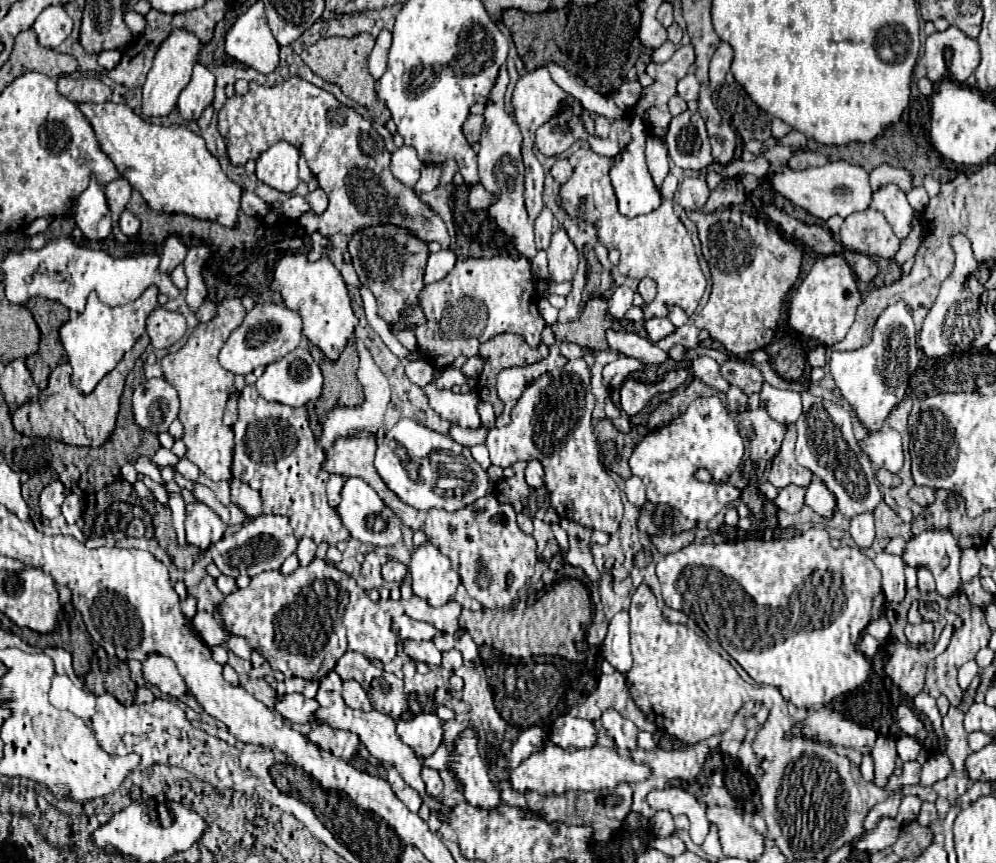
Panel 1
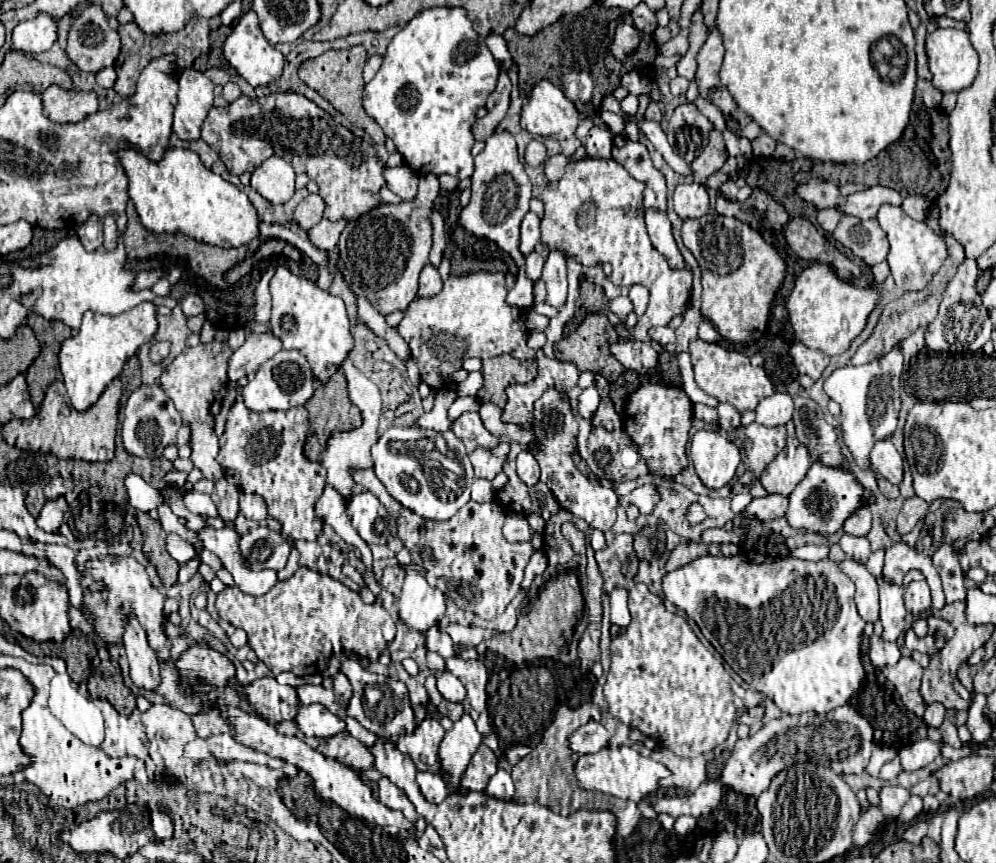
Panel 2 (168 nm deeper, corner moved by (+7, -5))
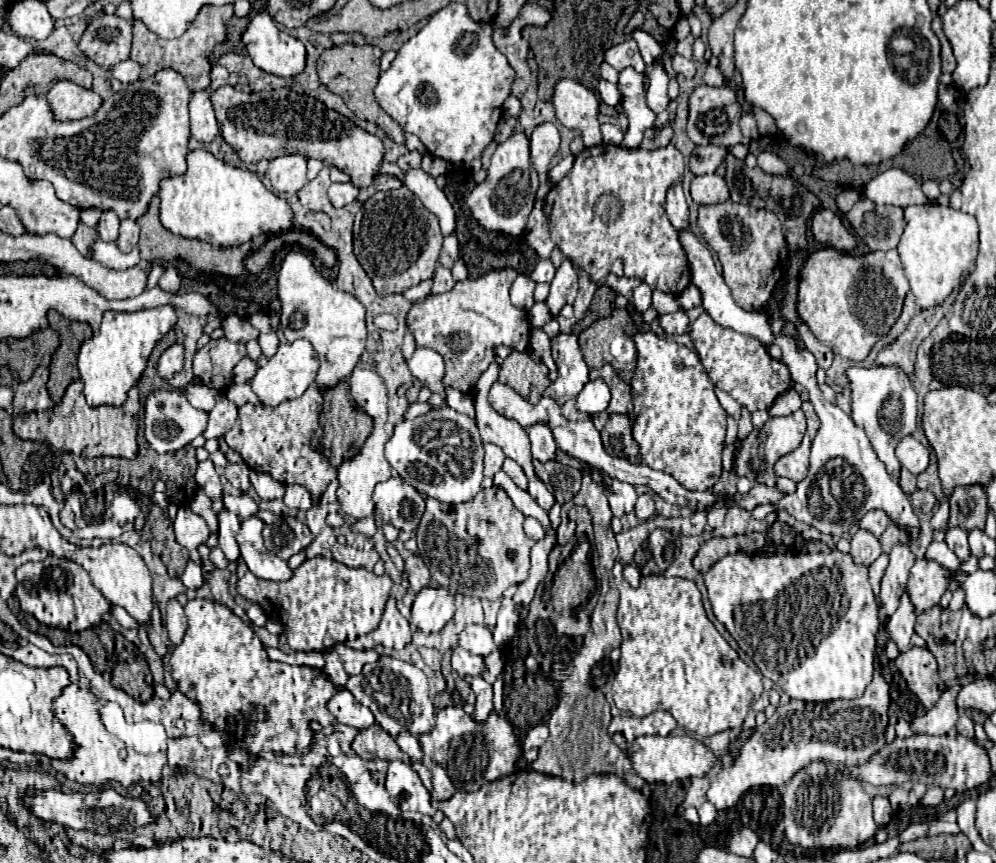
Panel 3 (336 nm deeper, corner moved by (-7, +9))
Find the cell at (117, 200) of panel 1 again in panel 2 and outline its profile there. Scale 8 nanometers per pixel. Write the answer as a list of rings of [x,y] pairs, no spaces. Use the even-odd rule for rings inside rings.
[[[104,216],[104,248],[106,250],[114,250],[116,248],[116,240],[118,240],[118,232],[116,232],[116,220],[114,216]]]

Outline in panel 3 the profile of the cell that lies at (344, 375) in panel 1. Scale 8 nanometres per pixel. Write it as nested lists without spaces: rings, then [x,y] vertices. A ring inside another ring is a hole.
[[[340,382],[338,386],[323,392],[323,400],[322,412],[319,417],[320,427],[311,440],[311,447],[324,454],[324,456],[328,456],[328,462],[334,468],[338,468],[344,460],[348,460],[348,456],[354,456],[356,452],[360,452],[364,440],[372,432],[372,418],[362,414],[360,410],[352,408],[348,382]]]

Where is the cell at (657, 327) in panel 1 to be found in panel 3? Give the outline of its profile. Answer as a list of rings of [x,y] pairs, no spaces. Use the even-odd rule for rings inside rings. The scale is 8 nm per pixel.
[[[678,310],[674,314],[664,314],[658,318],[662,330],[668,334],[668,336],[674,336],[674,334],[684,334],[688,332],[688,316],[684,310]]]

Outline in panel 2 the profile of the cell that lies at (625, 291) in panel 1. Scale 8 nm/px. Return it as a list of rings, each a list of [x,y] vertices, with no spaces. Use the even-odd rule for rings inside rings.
[[[622,294],[622,296],[614,298],[614,300],[610,300],[610,312],[618,314],[620,320],[626,320],[626,316],[632,312],[632,302],[630,302],[630,298],[628,298],[626,294]]]

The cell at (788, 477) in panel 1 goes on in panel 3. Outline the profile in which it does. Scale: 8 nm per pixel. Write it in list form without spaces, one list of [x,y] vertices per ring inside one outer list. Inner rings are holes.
[[[804,402],[804,404],[802,404],[802,410],[804,410],[806,420],[808,420],[808,430],[806,430],[806,434],[804,434],[804,440],[802,440],[802,444],[800,444],[794,452],[782,456],[782,458],[776,462],[776,466],[774,466],[776,476],[786,476],[786,478],[790,478],[790,480],[794,480],[794,482],[804,480],[804,476],[808,474],[810,446],[812,446],[812,440],[814,440],[814,436],[816,436],[816,426],[818,426],[818,422],[816,422],[816,412],[814,412],[812,404],[810,404],[810,402]]]

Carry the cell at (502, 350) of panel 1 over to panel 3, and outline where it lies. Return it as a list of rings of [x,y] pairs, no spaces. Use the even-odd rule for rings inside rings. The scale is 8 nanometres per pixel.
[[[512,352],[502,362],[498,380],[518,392],[530,404],[536,404],[550,384],[548,368],[544,362],[532,358],[526,352]]]

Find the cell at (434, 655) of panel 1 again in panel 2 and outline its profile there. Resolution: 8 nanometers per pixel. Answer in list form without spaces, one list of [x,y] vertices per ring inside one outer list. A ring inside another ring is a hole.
[[[428,652],[426,654],[426,664],[432,672],[444,672],[446,670],[446,664],[444,664],[444,658],[440,654],[434,654],[434,652]]]

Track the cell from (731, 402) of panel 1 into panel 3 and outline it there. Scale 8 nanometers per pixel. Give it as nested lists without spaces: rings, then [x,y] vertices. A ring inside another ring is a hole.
[[[744,408],[742,418],[738,422],[738,440],[744,440],[752,432],[752,422],[750,422],[750,412]]]

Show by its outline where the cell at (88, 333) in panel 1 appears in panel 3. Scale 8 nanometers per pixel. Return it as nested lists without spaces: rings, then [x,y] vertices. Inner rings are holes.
[[[160,306],[140,312],[106,312],[98,336],[84,340],[78,354],[80,380],[84,382],[84,396],[92,408],[120,406],[128,398],[132,386],[138,384],[146,370],[148,356],[156,342],[176,326],[176,312],[172,306]]]

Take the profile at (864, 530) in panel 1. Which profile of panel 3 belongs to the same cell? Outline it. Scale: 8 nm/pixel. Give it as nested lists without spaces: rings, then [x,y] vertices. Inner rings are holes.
[[[858,530],[850,540],[850,556],[856,564],[870,566],[882,554],[878,538],[868,530]]]

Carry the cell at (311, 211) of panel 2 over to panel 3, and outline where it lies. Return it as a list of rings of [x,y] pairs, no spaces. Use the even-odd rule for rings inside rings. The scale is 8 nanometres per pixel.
[[[348,182],[348,184],[332,184],[330,190],[328,190],[328,196],[330,196],[330,200],[332,200],[332,204],[336,208],[342,208],[344,204],[352,202],[358,196],[358,192],[360,192],[360,188],[356,188],[352,182]]]

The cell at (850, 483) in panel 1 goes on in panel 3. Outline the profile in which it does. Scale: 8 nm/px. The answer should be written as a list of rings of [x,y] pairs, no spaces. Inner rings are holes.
[[[870,510],[862,520],[860,520],[860,528],[872,532],[876,538],[882,536],[882,532],[888,528],[888,516],[882,510]]]

